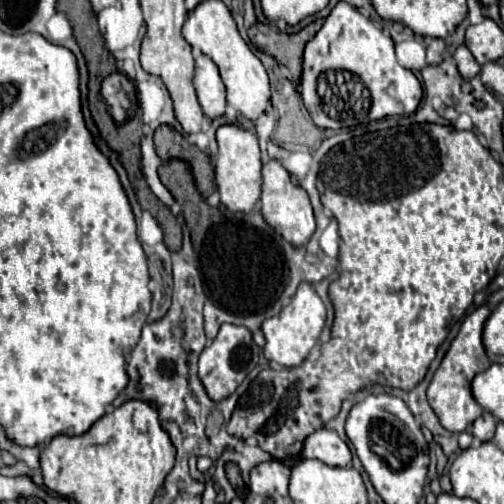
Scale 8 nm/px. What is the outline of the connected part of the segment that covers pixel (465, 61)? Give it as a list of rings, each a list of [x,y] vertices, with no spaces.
[[[460,46],[454,54],[454,60],[456,60],[456,66],[458,66],[458,72],[464,80],[470,80],[474,76],[480,74],[480,64],[474,60],[472,52],[466,48],[466,46]]]

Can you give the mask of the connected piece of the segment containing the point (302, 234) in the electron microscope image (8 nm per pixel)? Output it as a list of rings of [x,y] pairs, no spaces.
[[[270,160],[262,168],[262,196],[260,196],[260,212],[270,228],[280,234],[292,246],[306,246],[310,236],[316,230],[314,212],[308,200],[308,194],[290,180],[290,174],[278,160]]]

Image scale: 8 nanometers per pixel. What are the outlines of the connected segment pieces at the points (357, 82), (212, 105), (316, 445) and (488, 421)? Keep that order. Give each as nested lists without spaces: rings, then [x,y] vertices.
[[[338,2],[332,8],[330,16],[324,20],[322,28],[316,32],[316,36],[306,44],[300,94],[302,94],[306,110],[310,112],[318,128],[338,130],[338,128],[350,128],[356,124],[380,120],[384,116],[412,114],[420,104],[422,88],[420,88],[418,78],[396,62],[392,38],[386,36],[380,28],[376,28],[370,18],[362,16],[350,4]]]
[[[194,50],[194,88],[198,102],[208,118],[220,118],[226,110],[226,88],[222,84],[222,78],[218,74],[216,64],[204,56],[202,52]]]
[[[320,428],[318,432],[312,432],[302,448],[302,454],[306,458],[316,458],[328,466],[350,466],[352,454],[344,440],[334,430]]]
[[[484,412],[472,426],[472,436],[476,442],[490,442],[494,438],[494,428],[496,428],[496,418],[490,412]]]

